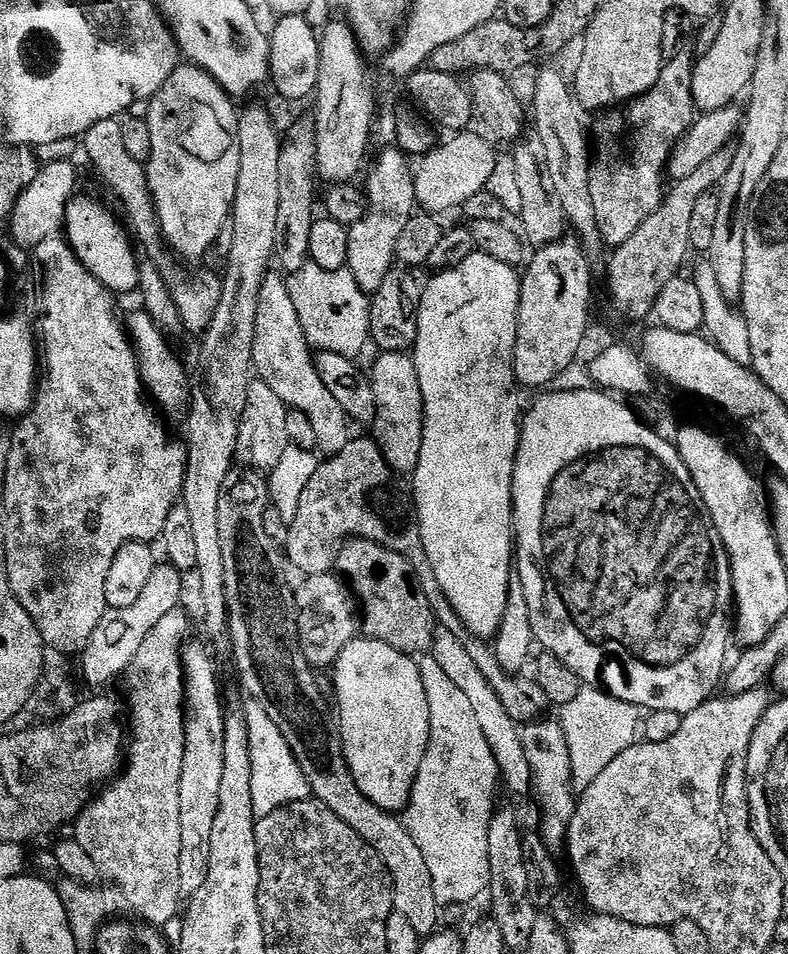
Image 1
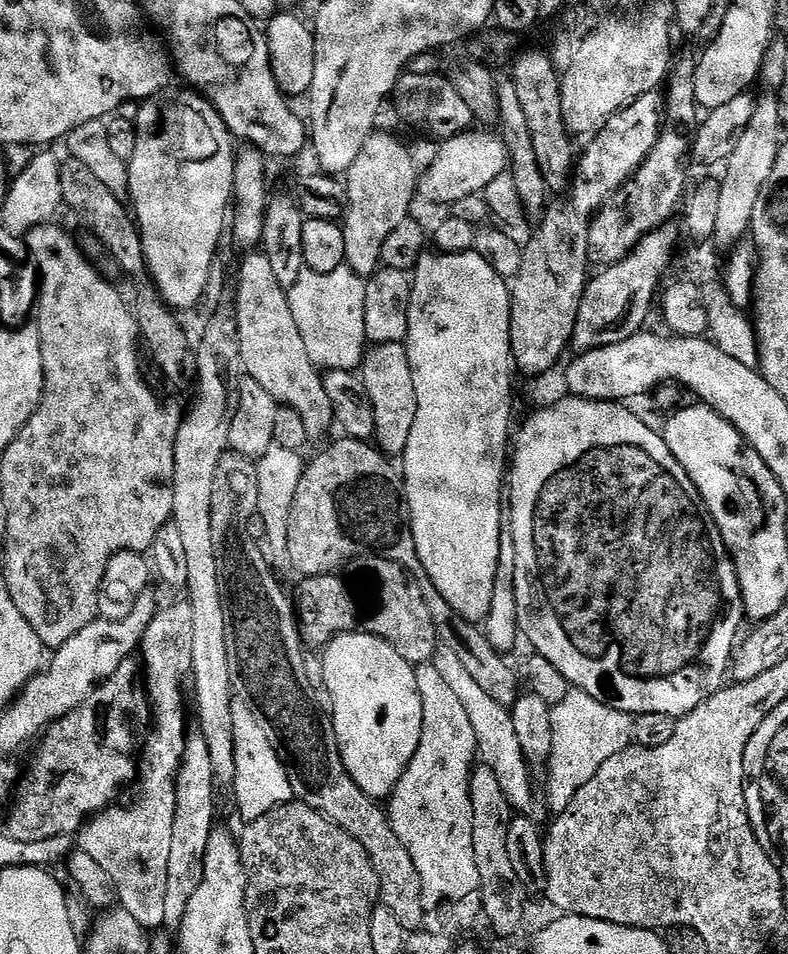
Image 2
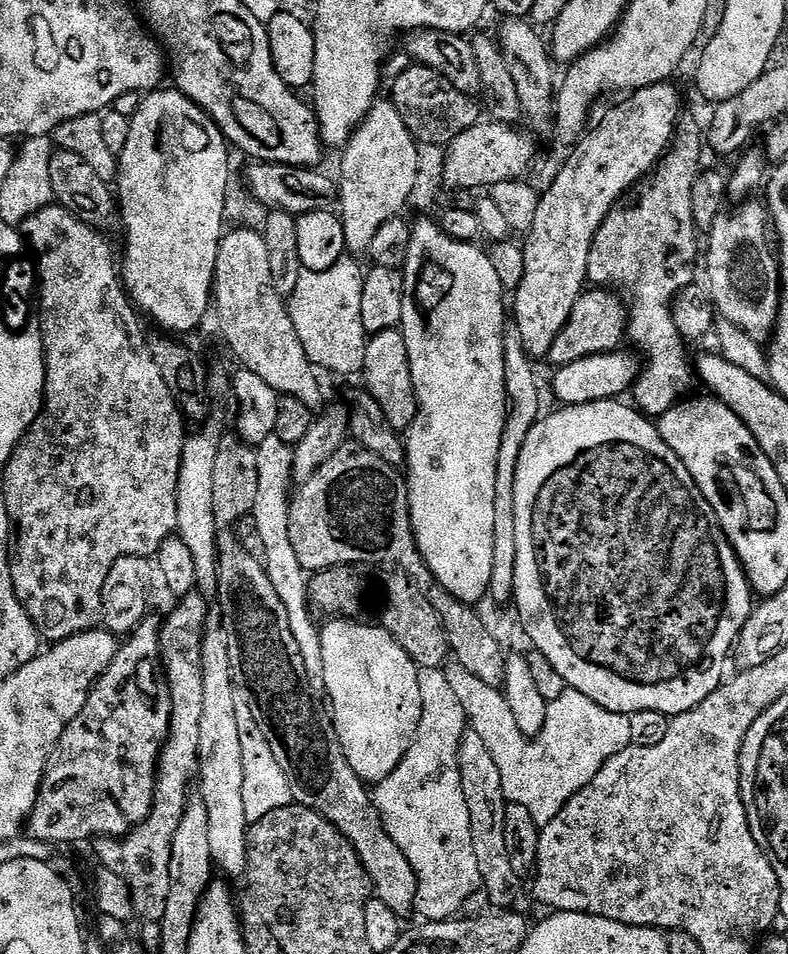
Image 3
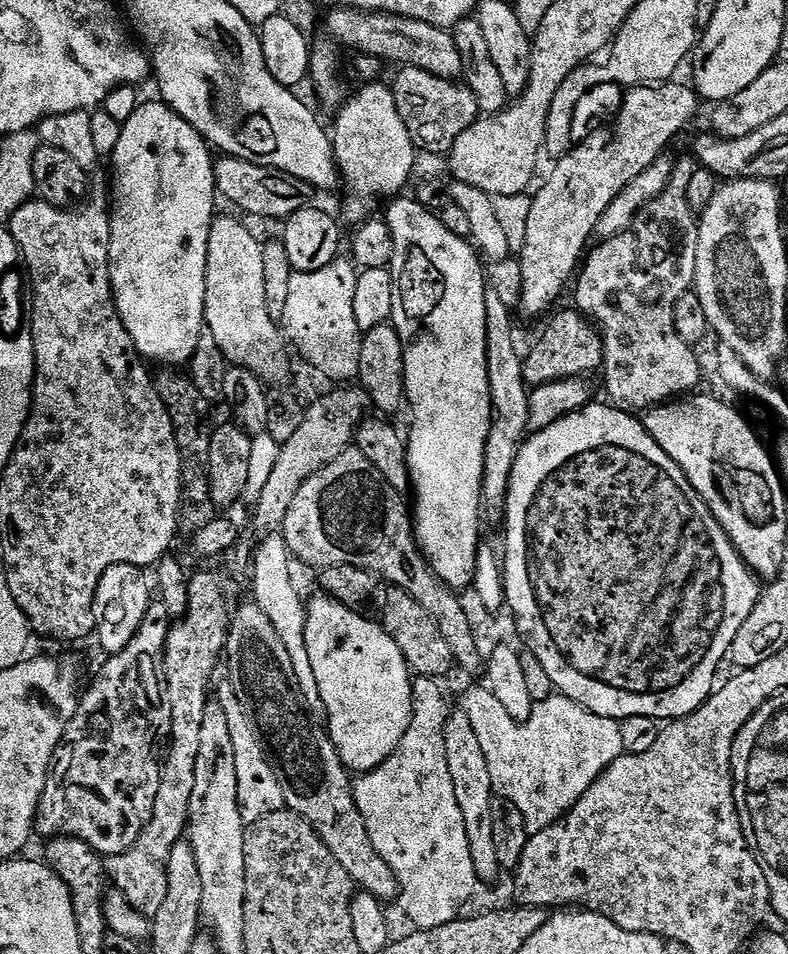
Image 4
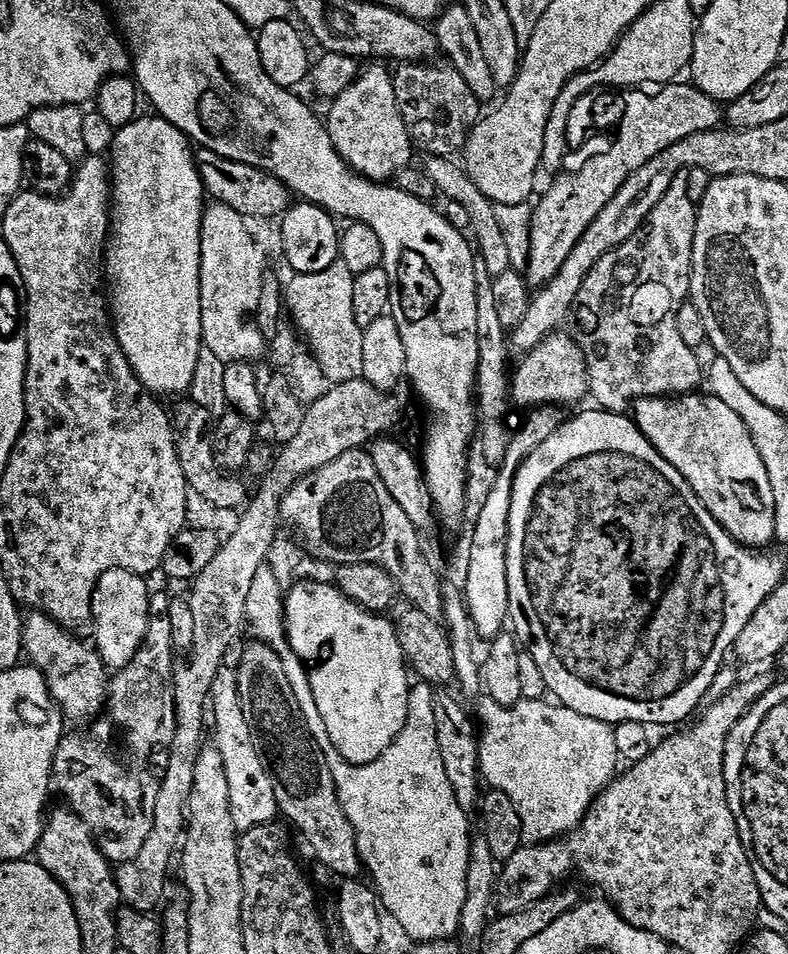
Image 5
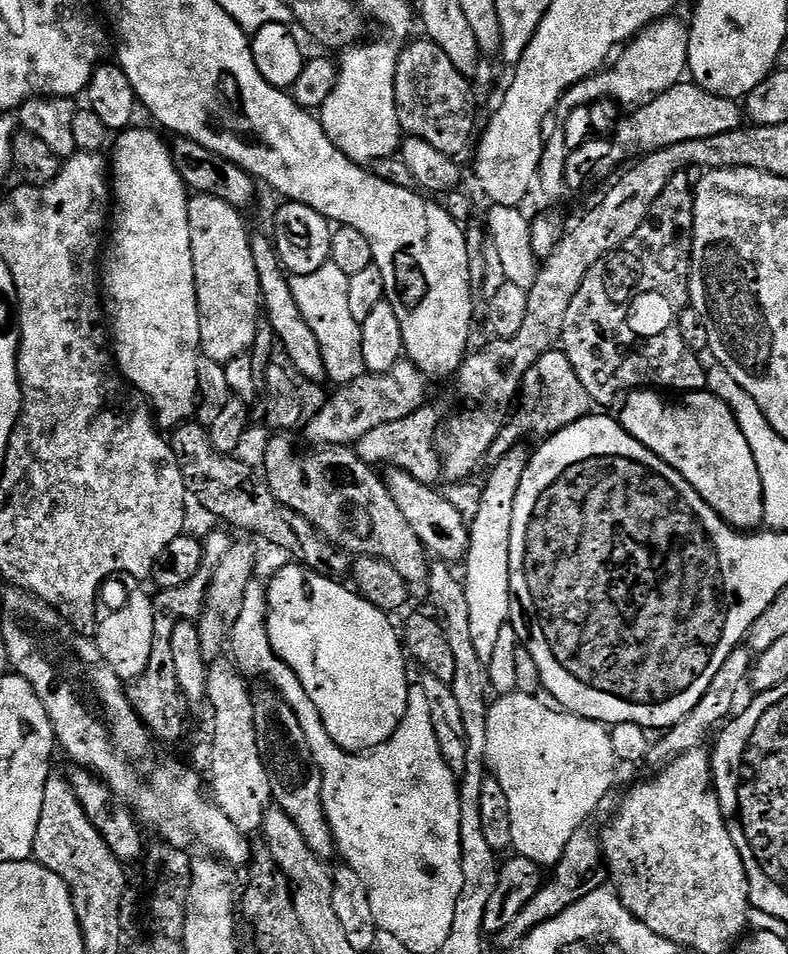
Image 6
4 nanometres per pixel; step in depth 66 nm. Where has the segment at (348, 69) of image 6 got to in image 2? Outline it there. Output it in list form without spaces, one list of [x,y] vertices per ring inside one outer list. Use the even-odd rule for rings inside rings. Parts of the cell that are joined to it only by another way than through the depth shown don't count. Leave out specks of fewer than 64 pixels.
[[[377,130],[365,141],[362,150],[358,150],[358,158],[354,158],[348,167],[342,180],[342,192],[347,200],[342,216],[346,242],[344,259],[357,275],[367,278],[381,267],[380,251],[384,240],[412,212],[412,199],[418,196],[418,168],[416,172],[407,146],[398,137]]]

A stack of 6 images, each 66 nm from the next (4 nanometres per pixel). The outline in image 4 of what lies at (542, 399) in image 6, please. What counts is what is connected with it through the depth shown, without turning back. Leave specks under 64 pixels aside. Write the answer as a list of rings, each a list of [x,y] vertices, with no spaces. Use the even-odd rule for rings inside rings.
[[[557,311],[551,317],[553,320],[545,326],[540,341],[523,357],[524,376],[527,385],[535,386],[555,380],[584,378],[589,375],[587,372],[592,372],[595,368],[597,371],[603,365],[604,341],[601,340],[595,323],[579,311],[571,311]]]

